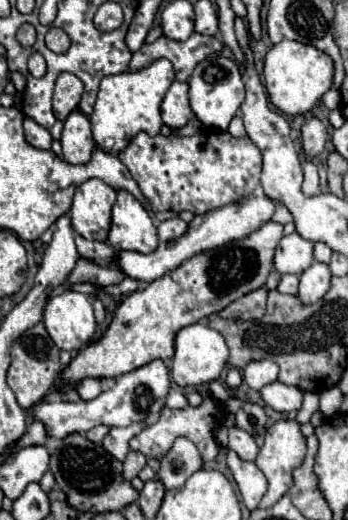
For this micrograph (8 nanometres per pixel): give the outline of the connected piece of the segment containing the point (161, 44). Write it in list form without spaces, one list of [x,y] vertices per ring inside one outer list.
[[[191,34],[185,42],[175,42],[167,36],[157,38],[153,44],[143,44],[131,58],[129,72],[137,72],[147,68],[151,62],[159,58],[171,60],[177,80],[187,82],[189,74],[193,72],[193,66],[205,58],[209,58],[215,52],[223,50],[223,42],[215,36],[205,34]]]

